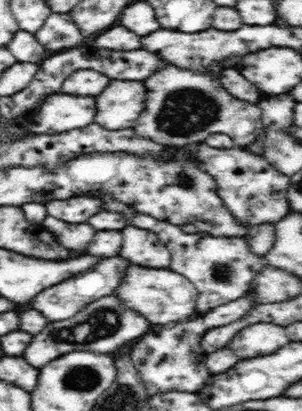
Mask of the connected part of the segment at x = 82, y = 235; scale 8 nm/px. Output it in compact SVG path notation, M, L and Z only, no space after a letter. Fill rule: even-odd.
M46 217L44 227L54 233L54 237L64 245L66 249L84 249L90 245L90 237L94 237L94 229L90 229L88 223L66 223L56 217Z

